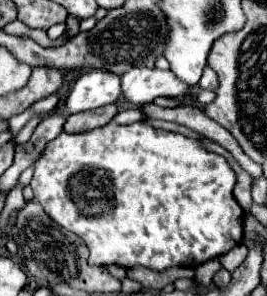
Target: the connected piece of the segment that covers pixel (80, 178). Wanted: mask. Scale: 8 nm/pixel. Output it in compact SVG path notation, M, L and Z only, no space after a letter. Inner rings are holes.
M107 123L105 127L93 129L93 131L85 131L85 133L77 133L77 135L69 135L69 133L61 133L57 139L53 139L51 143L47 143L45 151L41 153L41 157L35 161L35 173L31 179L31 189L35 193L35 199L43 205L45 213L61 227L65 227L67 231L75 233L77 237L81 237L89 249L89 265L119 265L125 269L131 267L147 267L153 271L165 271L169 267L195 267L199 263L205 263L207 259L213 257L221 257L223 253L227 253L229 249L233 249L235 245L241 243L243 239L243 209L239 207L239 203L233 197L233 187L235 187L235 173L231 169L231 165L227 163L225 157L215 155L205 151L199 141L189 139L185 135L179 133L169 133L163 129L153 129L145 123L131 123L131 125L117 125L117 123Z

